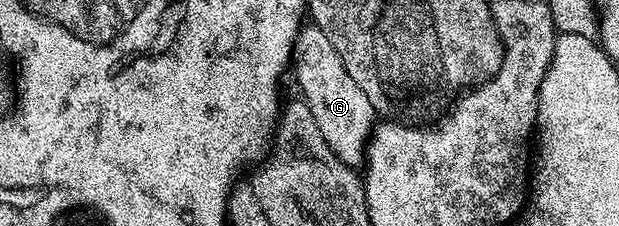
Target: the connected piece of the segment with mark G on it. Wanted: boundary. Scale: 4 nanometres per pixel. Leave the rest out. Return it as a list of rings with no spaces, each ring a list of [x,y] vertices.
[[[308,23],[301,28],[296,37],[296,48],[294,50],[294,73],[296,69],[296,81],[300,84],[299,96],[310,107],[310,115],[314,115],[314,123],[318,123],[318,131],[322,131],[322,139],[346,163],[351,167],[360,167],[365,164],[366,150],[372,136],[372,130],[378,121],[378,114],[370,99],[366,99],[366,91],[350,79],[350,71],[346,71],[346,63],[342,63],[342,55],[334,51],[334,43],[326,39],[326,35],[318,26]]]

